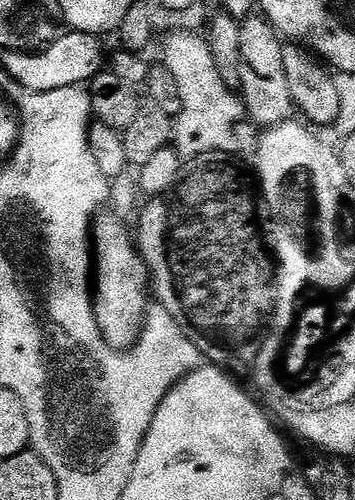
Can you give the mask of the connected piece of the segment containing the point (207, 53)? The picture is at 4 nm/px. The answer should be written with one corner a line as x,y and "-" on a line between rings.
171,33
163,41
161,63
173,76
178,98
181,99
181,107
173,125
176,152
185,159
195,159
206,153
236,155
245,152
253,125
245,119
242,100
222,82
211,57
210,44
195,33

